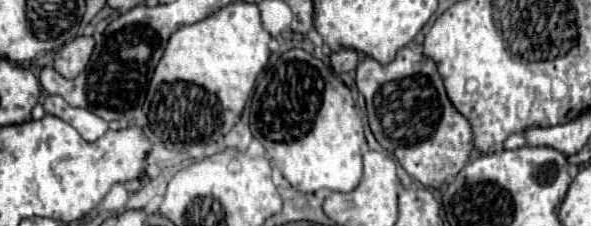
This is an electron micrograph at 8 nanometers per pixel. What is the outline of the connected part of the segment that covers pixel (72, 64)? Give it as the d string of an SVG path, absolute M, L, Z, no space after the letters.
M77 37L65 43L55 53L55 71L65 79L75 79L81 73L81 69L85 69L85 65L89 63L93 47L95 47L93 37Z

